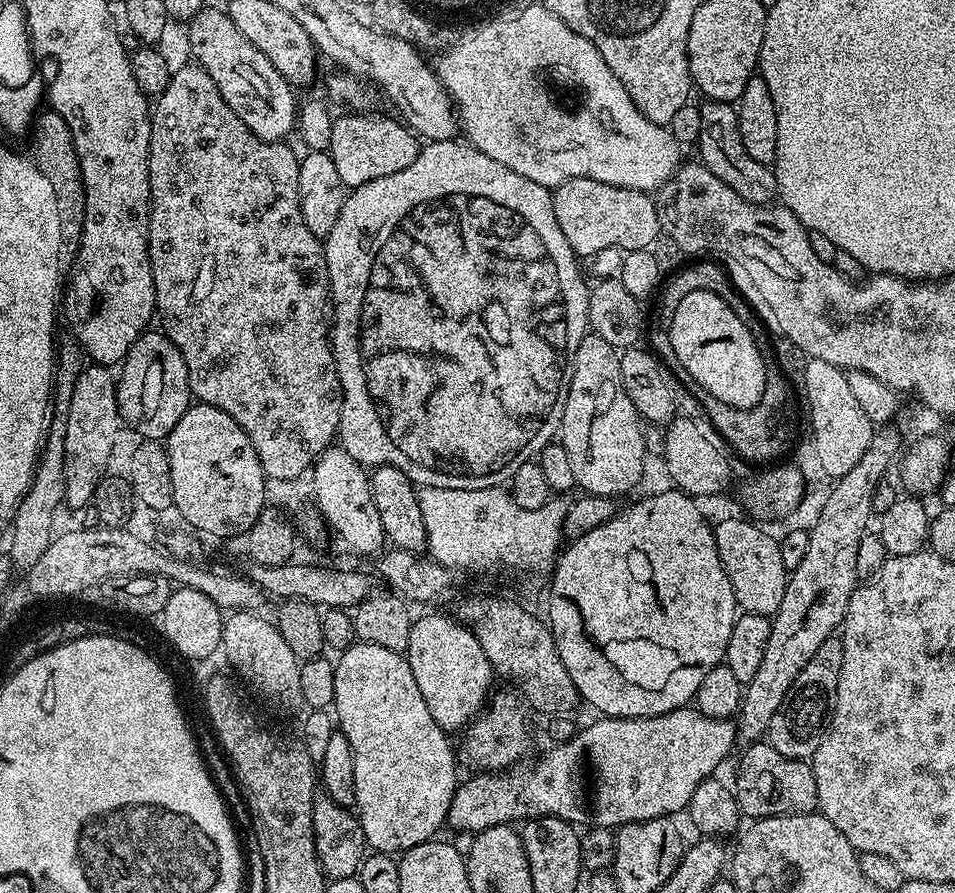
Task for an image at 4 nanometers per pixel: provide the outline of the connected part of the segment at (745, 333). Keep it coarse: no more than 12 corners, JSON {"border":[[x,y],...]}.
{"border":[[706,290],[667,321],[676,364],[735,408],[764,397],[757,337]]}

